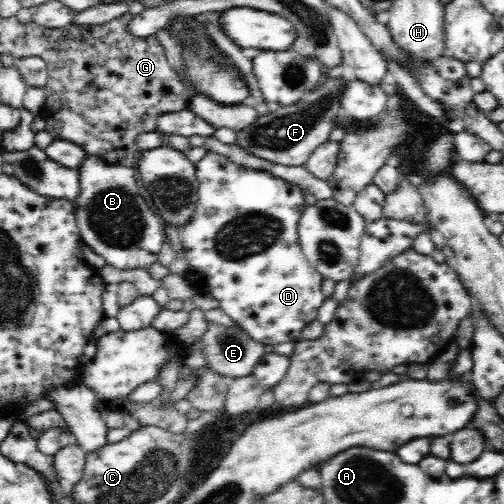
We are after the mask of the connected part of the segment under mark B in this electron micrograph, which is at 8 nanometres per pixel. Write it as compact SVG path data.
M87 155L77 168L80 183L80 194L75 203L75 215L81 238L96 254L105 259L108 266L116 270L146 271L148 266L158 262L162 242L166 240L164 226L152 214L146 200L140 196L137 169L107 163L102 157Z

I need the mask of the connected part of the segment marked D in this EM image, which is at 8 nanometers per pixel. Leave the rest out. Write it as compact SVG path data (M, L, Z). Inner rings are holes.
M208 151L196 165L198 200L192 220L179 227L188 269L184 276L202 296L218 300L220 309L262 345L298 343L302 330L318 318L324 304L323 277L302 252L297 224L307 205L304 190L269 172L238 165L227 156Z

